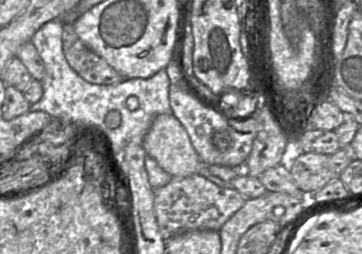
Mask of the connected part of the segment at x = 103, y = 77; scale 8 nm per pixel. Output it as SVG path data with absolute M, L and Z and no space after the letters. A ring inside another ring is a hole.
M64 23L64 29L63 29L63 33L62 33L62 43L63 43L63 52L65 55L65 58L68 62L68 64L70 65L70 67L80 76L82 77L84 80L93 83L93 84L113 84L113 83L120 83L122 81L124 81L125 79L130 79L130 78L125 78L124 76L122 76L120 73L118 73L114 68L112 68L103 58L101 58L100 56L98 56L97 54L95 54L92 50L90 50L82 41L81 39L78 37L77 33L75 32L72 23Z

